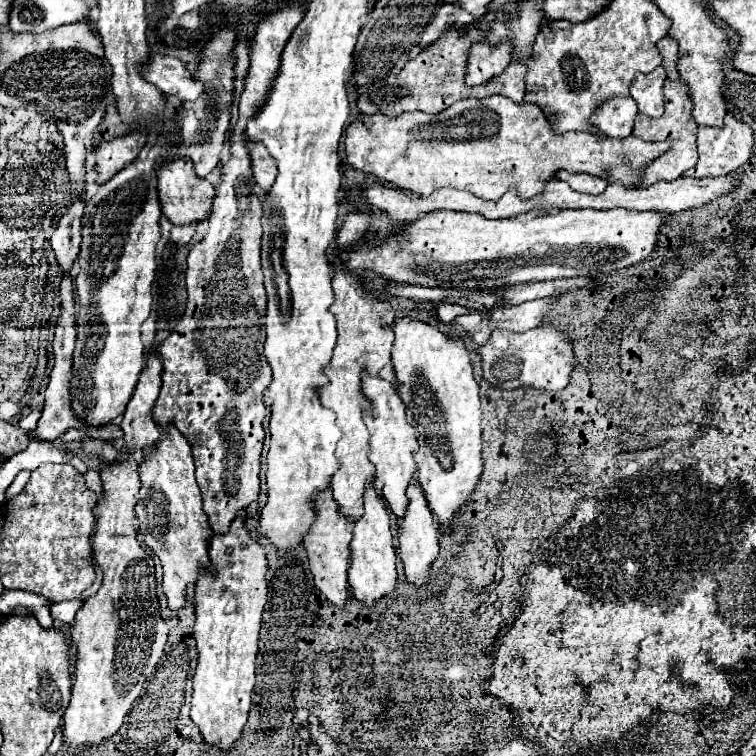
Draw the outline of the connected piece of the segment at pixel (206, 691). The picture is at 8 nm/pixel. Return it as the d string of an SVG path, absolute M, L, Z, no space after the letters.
M236 517L226 535L214 535L208 549L210 561L214 565L214 573L200 573L196 583L196 625L194 639L198 649L198 667L194 673L194 693L192 693L192 711L190 717L198 725L204 743L230 751L232 743L236 743L244 731L248 721L248 713L252 707L250 691L254 689L256 679L256 655L258 655L258 635L262 627L262 611L266 605L266 555L264 547L254 541L246 527L244 519Z

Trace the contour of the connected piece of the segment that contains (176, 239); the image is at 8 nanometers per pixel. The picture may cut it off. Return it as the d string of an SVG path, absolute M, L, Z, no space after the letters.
M190 225L190 227L174 227L174 229L172 229L172 233L170 233L168 243L170 243L170 245L180 247L180 245L190 243L190 239L192 239L192 237L194 237L194 227L192 227L192 225Z

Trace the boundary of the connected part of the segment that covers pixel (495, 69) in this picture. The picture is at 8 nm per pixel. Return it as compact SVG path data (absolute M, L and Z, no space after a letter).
M504 39L500 45L488 45L484 41L476 41L468 51L468 71L464 83L468 87L484 85L490 79L504 73L508 63L512 61L512 43Z

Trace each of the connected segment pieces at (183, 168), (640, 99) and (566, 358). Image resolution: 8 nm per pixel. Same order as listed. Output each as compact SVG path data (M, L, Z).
M166 159L160 163L158 191L160 191L162 213L174 225L190 225L190 223L200 223L200 221L208 219L208 215L212 211L212 201L216 195L216 189L206 179L196 177L194 165L188 159Z
M658 67L652 73L638 73L630 85L630 95L638 105L640 115L658 119L664 115L662 85L666 81L666 69Z
M542 325L526 333L496 329L492 331L488 343L480 347L480 355L484 379L504 391L512 391L518 387L536 389L540 393L564 389L570 381L574 367L578 365L574 357L572 339L558 331L554 325Z

